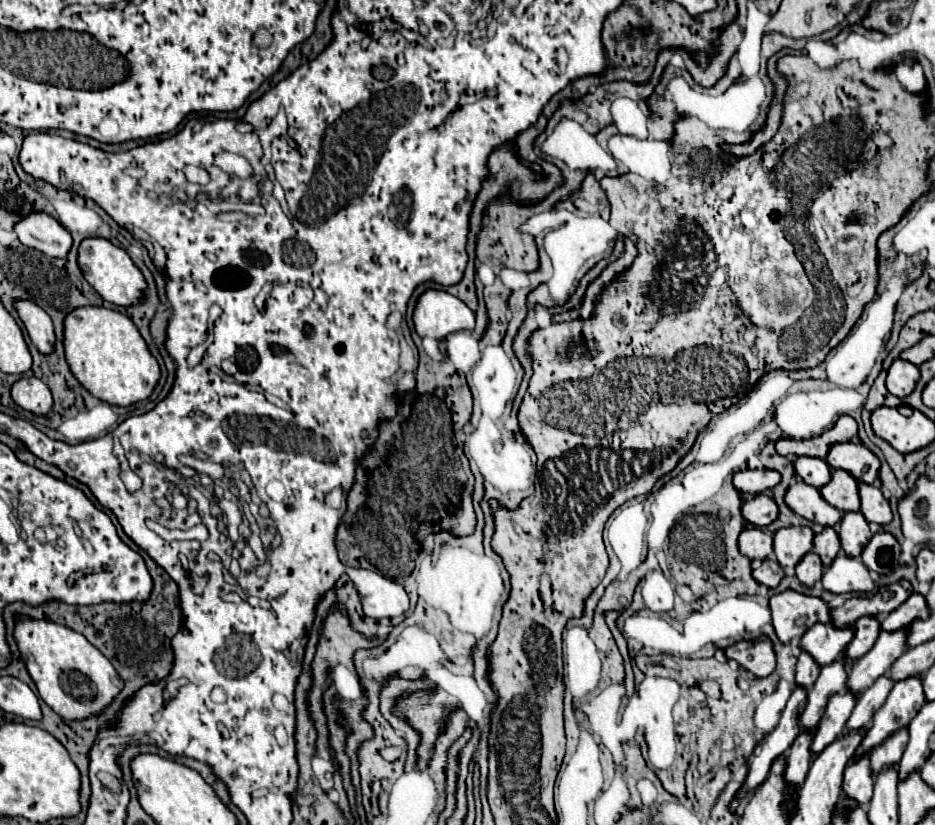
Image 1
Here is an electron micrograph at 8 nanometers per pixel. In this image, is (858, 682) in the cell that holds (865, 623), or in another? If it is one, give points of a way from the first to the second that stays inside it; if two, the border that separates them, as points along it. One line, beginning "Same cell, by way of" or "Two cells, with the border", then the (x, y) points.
Two cells, with the border (849, 668), (873, 648), (882, 631)

